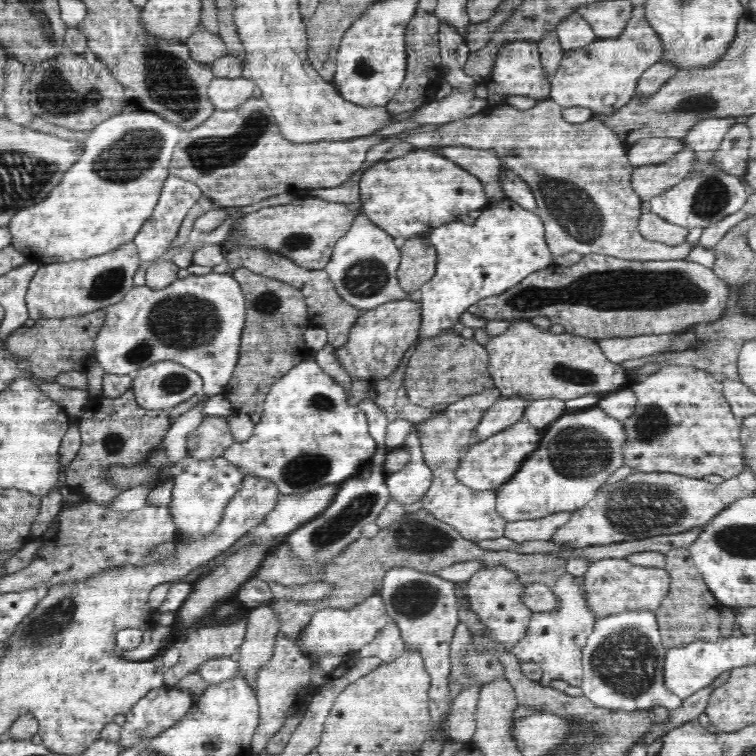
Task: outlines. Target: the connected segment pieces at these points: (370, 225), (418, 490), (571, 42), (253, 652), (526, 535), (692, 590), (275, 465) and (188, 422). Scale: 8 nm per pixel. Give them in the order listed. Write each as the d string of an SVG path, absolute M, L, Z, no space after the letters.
M360 211L354 217L350 230L336 241L332 257L324 269L345 304L365 312L394 300L420 302L419 291L409 293L401 287L397 277L400 262L401 253L397 239Z
M419 419L414 420L414 427L407 434L402 446L409 454L408 464L405 464L402 470L386 475L386 486L390 497L402 505L412 504L422 499L432 482L432 469L426 465L422 455L415 423L419 423Z
M576 10L555 28L558 42L564 54L572 49L585 47L597 39L592 27L590 27L590 23L580 16L582 16L582 13Z
M270 603L249 609L247 618L249 624L245 640L239 646L235 658L240 675L256 692L258 670L272 659L281 624Z
M568 511L555 512L536 520L507 522L503 536L516 543L525 543L527 540L550 541L558 527L564 526L570 520L570 516L572 513Z
M673 548L666 554L665 569L671 576L670 591L664 597L657 616L662 645L666 650L696 640L716 641L720 637L721 603L710 593L687 548Z
M302 360L272 383L253 435L244 442L235 442L226 448L223 456L245 475L251 474L273 482L281 495L302 494L324 484L344 482L356 476L362 462L368 462L376 450L376 441L369 433L367 416L359 406L348 405L349 396L344 386L328 376L315 360Z
M208 397L203 398L193 409L181 414L167 430L162 443L172 463L176 464L187 456L187 436L203 421L205 416L202 408L206 400Z

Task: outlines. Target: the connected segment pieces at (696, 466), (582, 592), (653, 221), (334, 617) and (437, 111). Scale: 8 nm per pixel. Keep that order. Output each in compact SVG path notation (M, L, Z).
M670 364L648 378L631 382L628 388L636 395L637 403L633 415L623 422L627 438L624 465L645 473L671 472L695 479L718 474L728 480L742 472L745 462L740 440L741 426L724 397L721 381L714 380L710 372L693 366Z
M558 571L554 576L556 583L552 589L554 597L559 601L558 610L532 614L526 636L511 651L520 661L536 662L540 665L543 671L542 678L538 680L540 685L545 687L553 680L563 680L580 687L583 680L581 653L597 620L586 603L586 589L576 583L576 577L566 571Z
M652 211L641 214L637 227L644 238L667 246L683 244L689 231L688 228L672 224Z
M377 594L366 598L352 609L322 608L311 615L310 623L303 629L301 648L308 658L318 659L325 655L343 656L359 651L372 642L392 621L386 613L383 598Z
M453 89L449 96L416 109L414 115L408 119L420 125L444 125L484 112L487 105L487 99L476 97L474 91Z

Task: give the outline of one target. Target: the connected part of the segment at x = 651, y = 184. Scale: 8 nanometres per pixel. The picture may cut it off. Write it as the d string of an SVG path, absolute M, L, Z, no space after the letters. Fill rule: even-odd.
M686 147L668 163L634 168L632 187L643 201L650 200L680 184L686 176L690 176L694 162L694 151Z

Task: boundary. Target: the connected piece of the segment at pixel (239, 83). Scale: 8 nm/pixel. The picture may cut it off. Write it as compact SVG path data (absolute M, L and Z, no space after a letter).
M245 74L240 78L216 78L209 84L207 95L218 110L232 110L252 98L256 83Z

